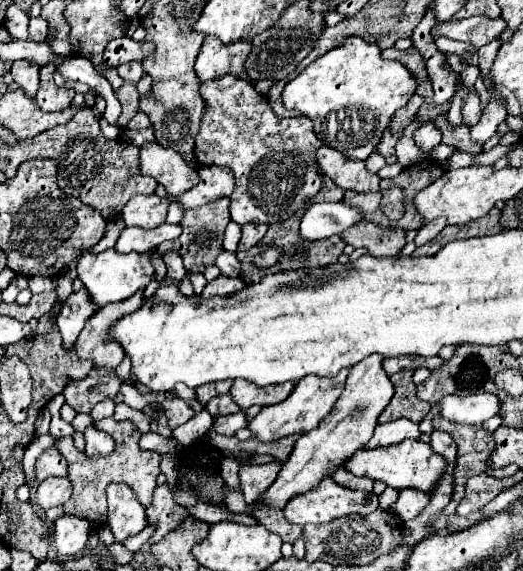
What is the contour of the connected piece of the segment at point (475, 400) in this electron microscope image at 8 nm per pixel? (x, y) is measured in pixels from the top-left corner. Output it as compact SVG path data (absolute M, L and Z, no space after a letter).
M491 393L479 395L445 395L439 403L439 415L451 423L477 425L499 413L499 399Z

